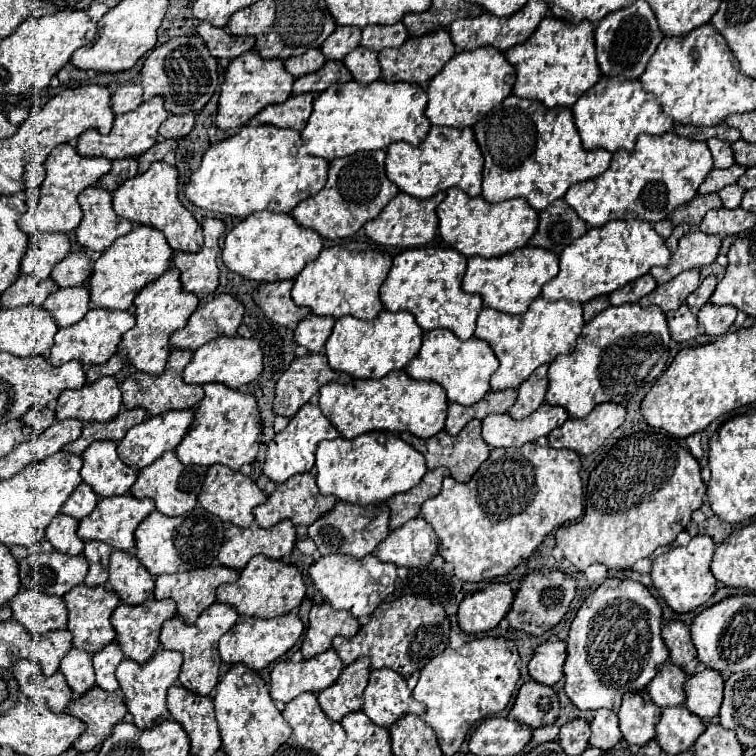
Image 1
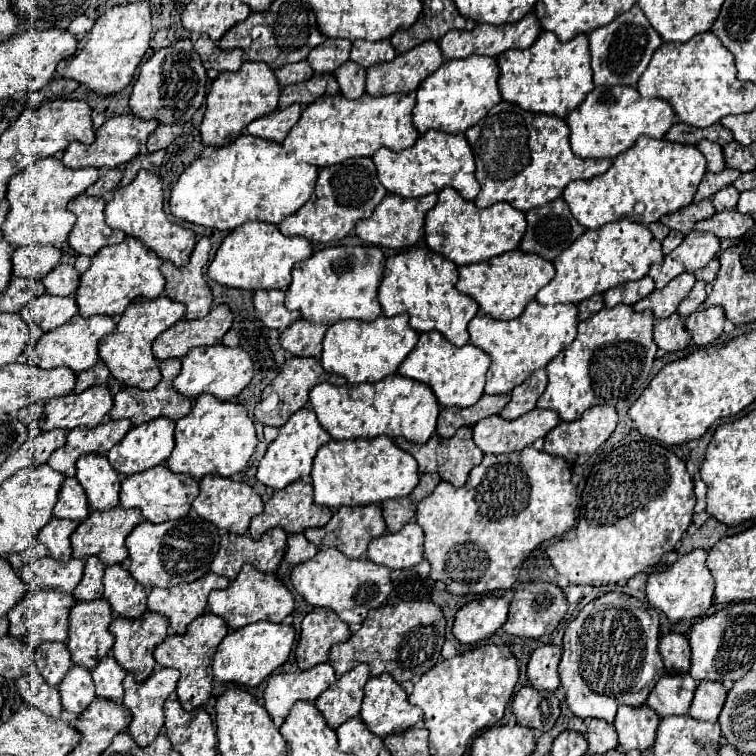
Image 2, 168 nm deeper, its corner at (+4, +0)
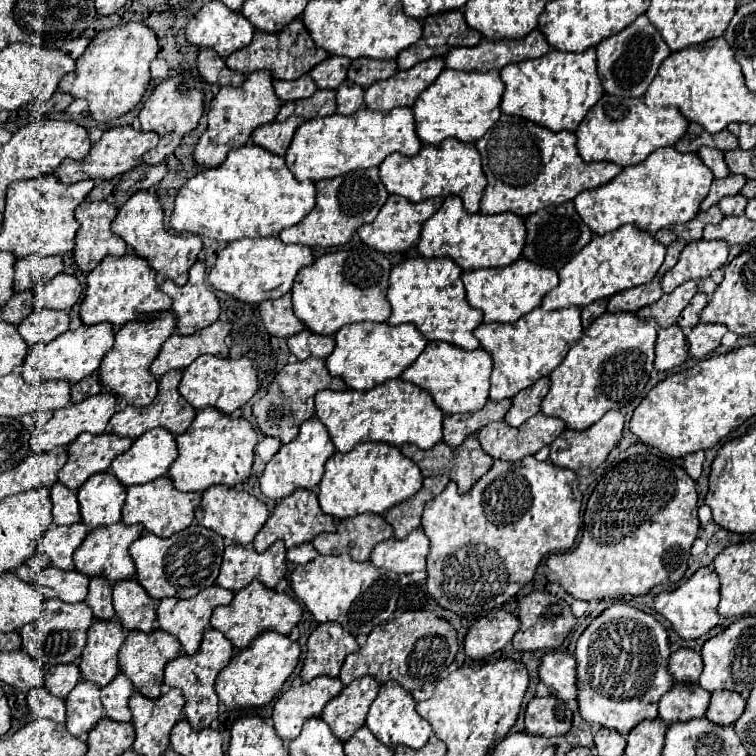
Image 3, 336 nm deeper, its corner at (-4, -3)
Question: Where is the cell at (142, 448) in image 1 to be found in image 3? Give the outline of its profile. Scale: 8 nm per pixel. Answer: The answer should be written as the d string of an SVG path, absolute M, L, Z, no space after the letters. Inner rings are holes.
M155 428L133 440L131 448L113 460L111 470L123 486L135 486L165 476L175 458L175 436L165 428Z

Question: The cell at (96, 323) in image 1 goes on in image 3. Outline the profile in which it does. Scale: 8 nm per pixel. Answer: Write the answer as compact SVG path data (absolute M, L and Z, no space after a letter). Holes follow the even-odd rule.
M109 322L93 326L81 324L77 330L67 330L49 344L33 346L25 358L21 374L29 384L41 384L45 380L67 380L75 384L99 368L103 356L111 350L111 346L113 346L113 324Z

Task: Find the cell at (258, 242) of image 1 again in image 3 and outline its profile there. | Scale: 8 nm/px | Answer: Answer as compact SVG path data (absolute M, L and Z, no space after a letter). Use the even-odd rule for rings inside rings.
M277 236L241 238L231 242L225 250L219 252L215 266L209 272L209 282L217 290L231 294L237 300L259 304L261 300L281 298L283 294L291 292L291 286L299 268L309 264L313 264L313 254L309 246L285 244Z

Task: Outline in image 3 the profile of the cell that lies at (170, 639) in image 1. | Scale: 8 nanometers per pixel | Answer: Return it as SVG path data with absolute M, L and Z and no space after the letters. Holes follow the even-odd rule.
M209 628L203 634L203 640L201 640L201 646L199 646L197 654L193 654L193 656L181 654L181 656L177 656L175 660L171 660L165 666L165 678L163 678L163 682L167 686L179 688L183 692L183 696L185 696L185 708L183 708L185 716L187 716L189 724L193 728L197 728L197 730L211 726L211 722L217 718L219 698L217 698L217 692L215 692L213 684L215 684L217 672L229 662L231 656L233 656L233 644L229 642L229 638L221 630Z

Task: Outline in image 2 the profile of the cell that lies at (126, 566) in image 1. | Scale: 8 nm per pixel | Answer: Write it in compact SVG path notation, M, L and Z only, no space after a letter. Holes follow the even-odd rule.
M111 565L103 577L105 599L119 617L137 619L145 613L145 589L131 577L123 565Z

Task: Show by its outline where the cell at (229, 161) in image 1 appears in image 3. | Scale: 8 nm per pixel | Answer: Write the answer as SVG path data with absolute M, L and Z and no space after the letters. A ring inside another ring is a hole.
M245 144L233 152L229 152L229 156L225 158L225 162L221 166L215 166L215 168L203 168L199 170L193 178L189 178L181 190L177 192L177 198L175 198L175 210L173 210L173 216L171 216L171 226L177 230L177 232L183 232L183 234L197 234L197 236L207 236L207 238L213 238L213 240L219 240L219 242L233 242L233 240L241 240L241 238L259 238L259 236L277 236L281 230L289 228L289 226L295 226L297 222L301 222L315 206L315 184L313 182L299 182L291 172L289 168L285 166L285 158L283 156L277 156L257 144Z

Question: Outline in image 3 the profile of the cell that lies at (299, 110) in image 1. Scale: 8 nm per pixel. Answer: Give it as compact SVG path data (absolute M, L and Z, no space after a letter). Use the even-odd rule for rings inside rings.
M289 116L289 120L285 122L269 122L259 126L253 134L251 140L279 156L283 156L291 144L291 138L295 134L295 130L303 124L301 116Z

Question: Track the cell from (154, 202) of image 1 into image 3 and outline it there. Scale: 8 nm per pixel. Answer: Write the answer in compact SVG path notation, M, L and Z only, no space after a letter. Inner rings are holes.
M149 190L135 192L121 208L117 218L111 224L111 230L121 236L127 246L135 250L141 258L145 258L151 268L155 268L159 274L165 278L171 278L175 284L183 286L189 276L189 268L195 264L199 250L203 248L203 242L199 236L189 236L189 234L171 234L163 226L163 208L157 198L157 194Z

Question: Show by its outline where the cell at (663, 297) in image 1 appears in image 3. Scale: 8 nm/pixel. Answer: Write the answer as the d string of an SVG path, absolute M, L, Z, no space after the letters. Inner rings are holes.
M687 280L679 288L675 288L671 294L663 294L657 302L641 308L637 312L639 318L653 318L661 328L667 328L669 324L675 324L679 318L679 312L689 304L689 300L697 294L697 282Z

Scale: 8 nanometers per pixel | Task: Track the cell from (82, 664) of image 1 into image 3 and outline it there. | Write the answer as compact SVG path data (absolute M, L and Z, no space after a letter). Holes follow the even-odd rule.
M81 680L65 698L67 704L67 730L73 736L81 736L89 732L103 716L105 708L99 700L99 688Z

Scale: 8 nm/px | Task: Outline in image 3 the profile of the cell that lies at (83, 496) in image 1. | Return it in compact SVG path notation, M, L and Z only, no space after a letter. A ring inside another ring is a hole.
M55 482L51 488L51 500L53 500L53 522L55 524L81 522L77 490L71 490L65 484Z

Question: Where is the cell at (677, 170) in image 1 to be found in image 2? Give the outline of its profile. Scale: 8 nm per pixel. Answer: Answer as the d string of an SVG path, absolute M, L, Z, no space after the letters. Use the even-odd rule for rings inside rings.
M641 137L629 151L613 159L607 173L587 181L571 181L563 191L563 199L585 229L597 229L619 219L649 225L689 205L705 173L707 161L697 147Z

